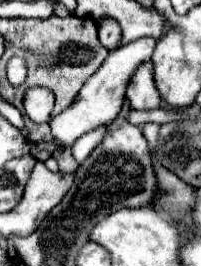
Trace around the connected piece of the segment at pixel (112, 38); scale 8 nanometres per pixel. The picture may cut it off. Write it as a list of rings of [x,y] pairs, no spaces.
[[[113,18],[99,24],[99,40],[107,50],[117,50],[121,46],[121,32],[117,32],[117,22]]]

